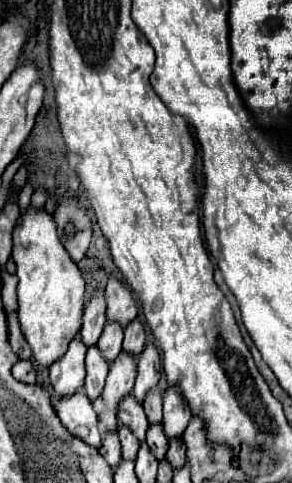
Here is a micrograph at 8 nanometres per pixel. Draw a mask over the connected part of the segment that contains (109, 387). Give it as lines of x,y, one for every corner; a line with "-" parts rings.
121,353
109,367
107,383
105,383
105,389
101,395
103,403
105,403
105,409
99,415
103,429
107,429
107,431
119,429
117,407
119,407
119,401
131,393
135,377
137,377
137,359
133,359
133,355
129,355
129,353

